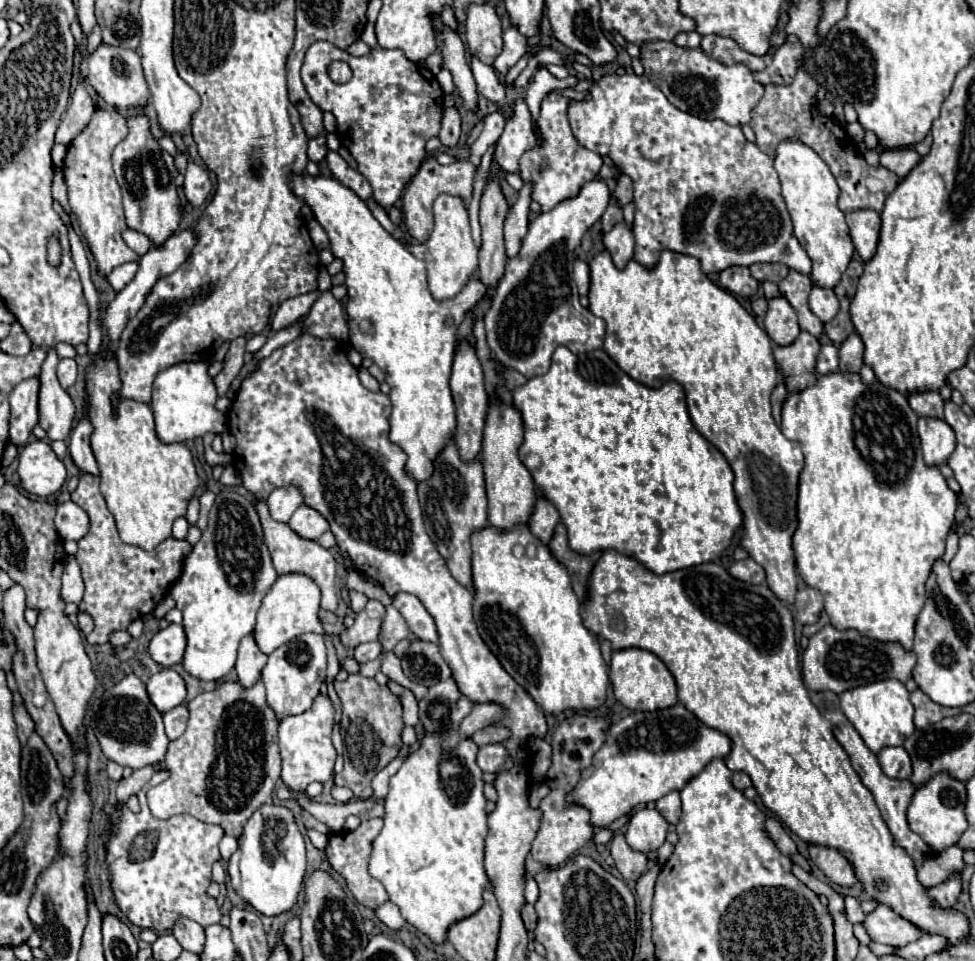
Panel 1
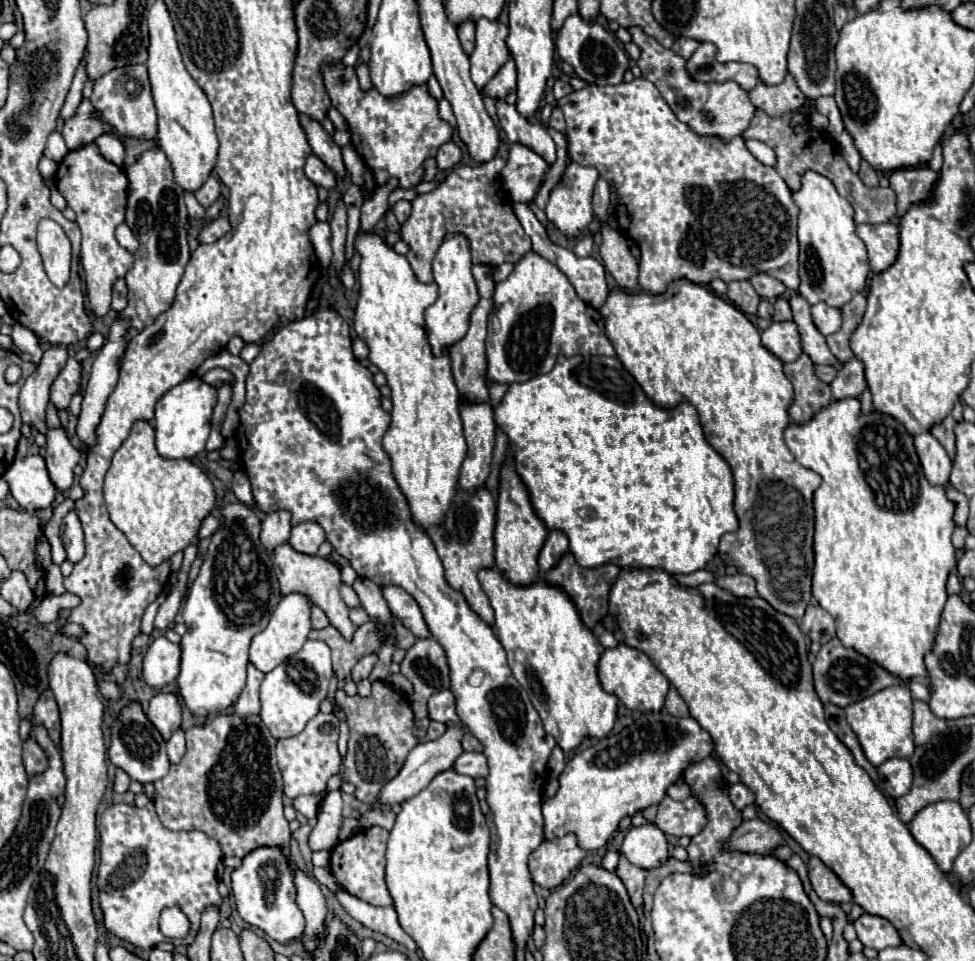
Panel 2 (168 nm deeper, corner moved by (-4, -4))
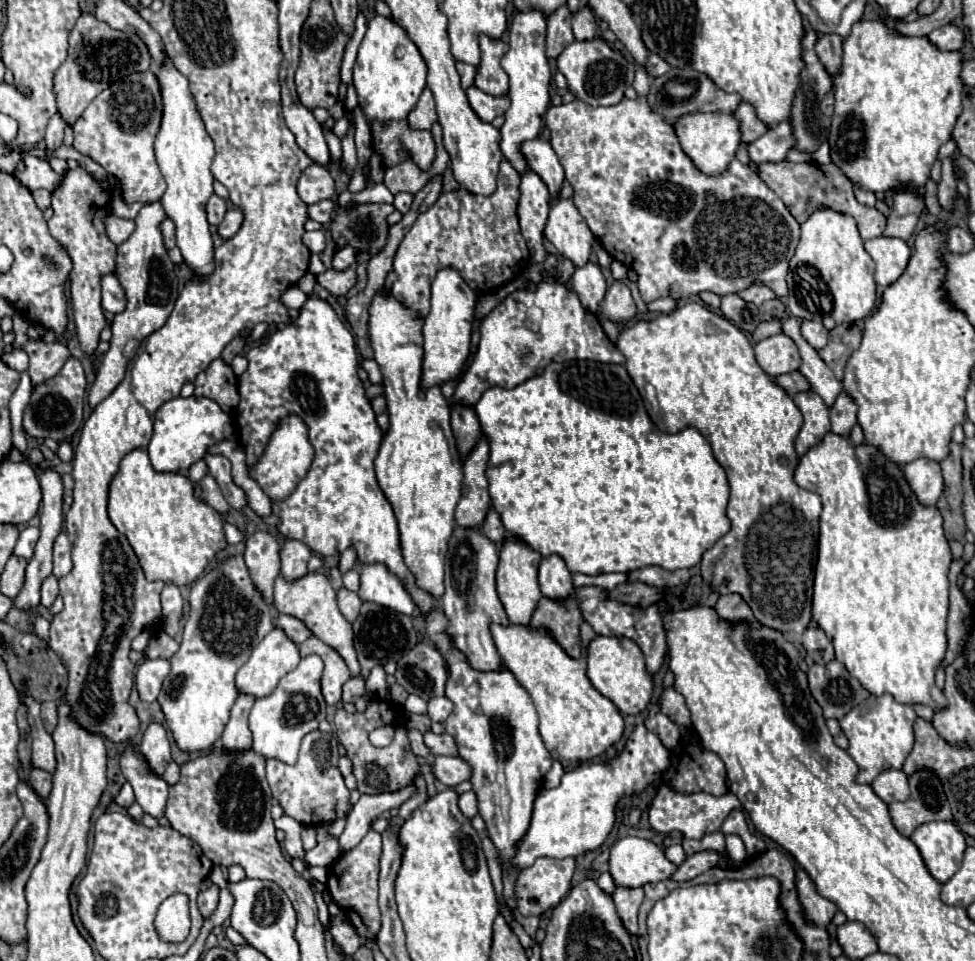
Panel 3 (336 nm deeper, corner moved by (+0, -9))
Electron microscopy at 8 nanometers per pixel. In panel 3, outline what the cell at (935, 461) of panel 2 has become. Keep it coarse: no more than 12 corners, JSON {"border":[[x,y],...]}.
{"border":[[924,456],[904,476],[926,506],[936,504],[944,480],[940,464]]}

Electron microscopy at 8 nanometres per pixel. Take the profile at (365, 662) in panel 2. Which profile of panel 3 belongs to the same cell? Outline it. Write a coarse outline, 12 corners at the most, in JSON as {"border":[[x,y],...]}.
{"border":[[354,676],[344,684],[342,702],[364,694],[364,678]]}

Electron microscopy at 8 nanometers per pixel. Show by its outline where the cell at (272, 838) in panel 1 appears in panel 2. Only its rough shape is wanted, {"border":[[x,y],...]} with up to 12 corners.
{"border":[[260,847],[232,873],[240,917],[274,941],[302,935],[282,851]]}

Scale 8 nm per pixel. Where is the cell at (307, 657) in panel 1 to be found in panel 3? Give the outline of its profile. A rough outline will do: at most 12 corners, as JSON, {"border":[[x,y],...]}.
{"border":[[304,656],[250,712],[252,748],[294,764],[326,718],[322,658]]}

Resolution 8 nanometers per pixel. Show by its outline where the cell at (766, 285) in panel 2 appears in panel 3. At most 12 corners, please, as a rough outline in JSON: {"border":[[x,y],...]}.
{"border":[[752,284],[742,290],[746,302],[756,306],[774,300],[774,292],[764,284]]}

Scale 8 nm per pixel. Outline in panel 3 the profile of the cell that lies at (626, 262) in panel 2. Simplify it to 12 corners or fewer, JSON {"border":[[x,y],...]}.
{"border":[[618,280],[608,288],[600,318],[626,322],[636,314],[630,288]]}

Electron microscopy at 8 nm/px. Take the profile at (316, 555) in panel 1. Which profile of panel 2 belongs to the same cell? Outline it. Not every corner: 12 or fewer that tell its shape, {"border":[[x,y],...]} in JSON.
{"border":[[286,543],[274,551],[282,595],[306,595],[346,641],[356,625],[340,569]]}

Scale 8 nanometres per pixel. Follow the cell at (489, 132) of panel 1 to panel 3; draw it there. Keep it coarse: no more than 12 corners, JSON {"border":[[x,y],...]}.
{"border":[[588,262],[572,276],[572,290],[598,314],[606,294],[600,266]]}

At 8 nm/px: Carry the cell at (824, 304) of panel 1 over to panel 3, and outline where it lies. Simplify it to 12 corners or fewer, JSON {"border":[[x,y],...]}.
{"border":[[816,320],[802,322],[802,336],[820,350],[828,330]]}

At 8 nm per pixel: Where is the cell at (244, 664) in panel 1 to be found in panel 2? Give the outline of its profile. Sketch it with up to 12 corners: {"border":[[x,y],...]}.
{"border":[[248,665],[248,681],[234,715],[260,713],[258,691],[264,673]]}

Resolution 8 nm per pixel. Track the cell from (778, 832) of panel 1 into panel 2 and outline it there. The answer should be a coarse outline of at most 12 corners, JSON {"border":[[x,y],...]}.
{"border":[[760,819],[740,823],[726,851],[764,853],[782,845],[780,833]]}

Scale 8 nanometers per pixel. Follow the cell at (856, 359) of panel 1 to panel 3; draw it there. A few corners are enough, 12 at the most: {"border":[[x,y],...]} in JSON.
{"border":[[846,390],[830,406],[832,430],[850,434],[858,404]]}

